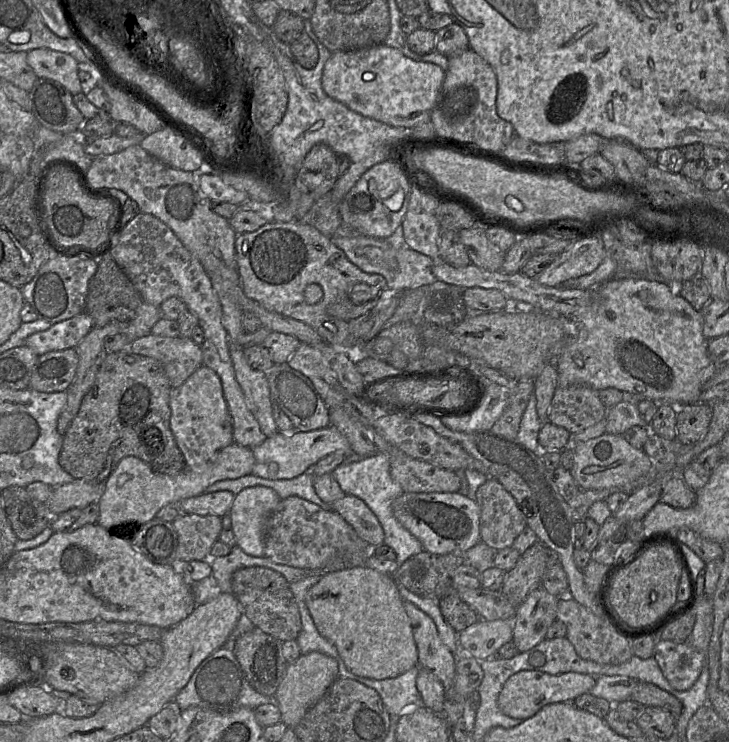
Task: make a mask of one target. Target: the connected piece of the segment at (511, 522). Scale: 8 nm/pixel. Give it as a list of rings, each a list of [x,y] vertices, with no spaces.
[[[488,478],[477,489],[475,502],[480,507],[480,540],[498,551],[512,547],[517,536],[527,527],[525,514],[514,497],[498,481]]]

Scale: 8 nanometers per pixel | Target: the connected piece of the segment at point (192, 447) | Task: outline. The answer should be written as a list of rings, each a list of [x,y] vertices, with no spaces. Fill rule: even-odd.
[[[201,365],[179,387],[170,390],[170,428],[185,462],[185,468],[206,466],[218,453],[234,442],[232,418],[224,399],[222,384],[215,371]]]

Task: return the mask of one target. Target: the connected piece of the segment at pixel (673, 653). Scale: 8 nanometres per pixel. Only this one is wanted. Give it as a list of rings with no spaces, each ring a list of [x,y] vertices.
[[[659,637],[653,656],[669,684],[678,691],[690,689],[706,664],[706,654],[687,642],[677,643]]]

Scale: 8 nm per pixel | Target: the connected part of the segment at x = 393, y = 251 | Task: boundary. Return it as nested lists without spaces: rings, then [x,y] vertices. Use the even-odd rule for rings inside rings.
[[[401,232],[384,238],[364,234],[332,237],[332,242],[339,247],[347,258],[362,271],[382,275],[392,292],[401,292],[432,284],[437,280],[432,268],[435,260],[410,248]]]

